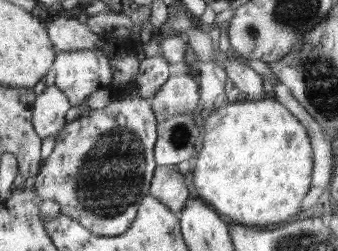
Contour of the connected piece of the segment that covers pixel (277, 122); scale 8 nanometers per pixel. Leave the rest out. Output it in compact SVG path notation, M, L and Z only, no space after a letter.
M271 92L263 100L251 101L247 99L244 102L234 102L230 104L224 104L219 109L213 110L210 116L205 120L204 126L202 126L203 138L200 146L200 150L196 158L194 159L193 184L197 197L202 198L206 204L214 208L219 216L224 220L232 221L234 224L245 226L268 226L268 224L278 224L278 222L284 222L284 224L303 216L300 211L300 202L304 200L304 196L308 194L310 186L314 185L314 170L315 170L315 154L312 145L312 138L308 134L307 129L303 126L301 121L298 121L291 110L287 108L284 103L280 103L274 98Z

